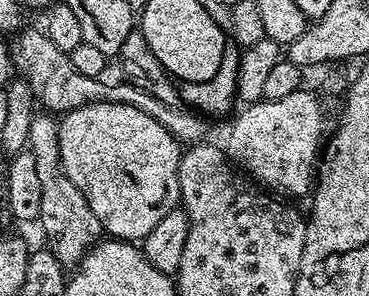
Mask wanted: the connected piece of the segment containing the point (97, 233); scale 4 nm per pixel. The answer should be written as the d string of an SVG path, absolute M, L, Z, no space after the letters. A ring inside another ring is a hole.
M49 113L34 114L31 121L28 151L35 157L35 166L39 176L39 185L43 189L39 213L39 228L45 234L44 246L60 261L66 269L76 268L85 258L90 248L102 238L101 222L95 213L91 213L91 205L87 205L87 197L79 193L79 185L67 177L63 169L63 161L59 157L58 120Z

